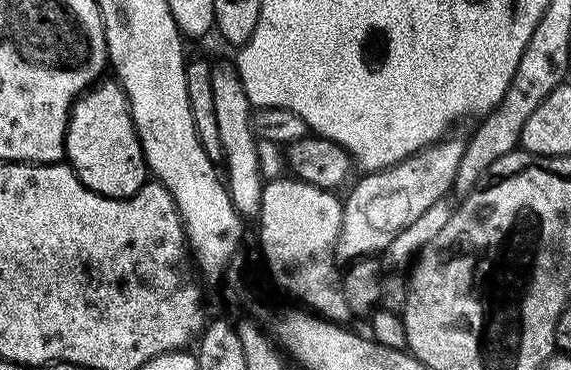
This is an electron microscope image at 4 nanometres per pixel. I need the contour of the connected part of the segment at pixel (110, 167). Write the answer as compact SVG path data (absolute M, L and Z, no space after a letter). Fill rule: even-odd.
M100 81L84 91L71 106L63 149L66 162L89 190L110 199L128 199L148 182L149 172L127 107L127 94L118 82L107 82Z

